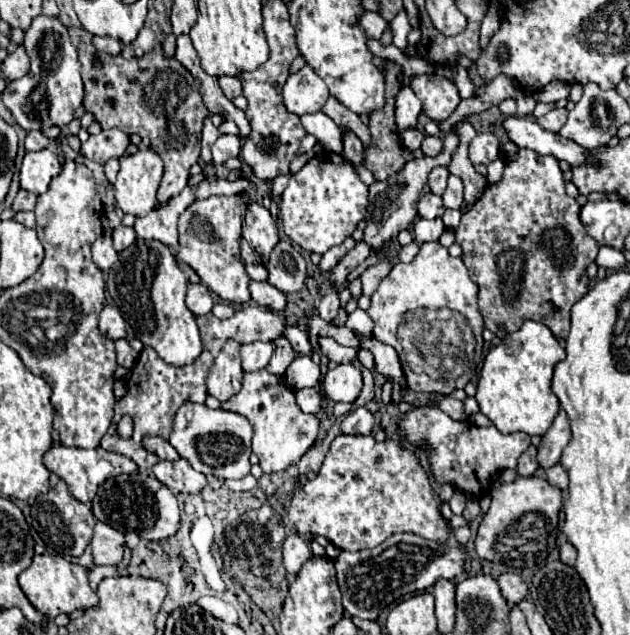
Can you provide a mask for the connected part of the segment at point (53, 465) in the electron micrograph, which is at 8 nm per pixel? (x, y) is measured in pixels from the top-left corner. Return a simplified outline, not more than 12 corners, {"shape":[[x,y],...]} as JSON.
{"shape":[[53,445],[45,467],[91,503],[107,475],[137,473],[133,459],[103,447]]}

